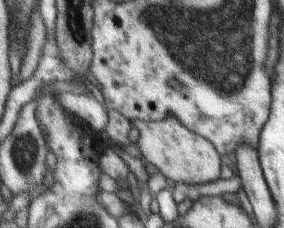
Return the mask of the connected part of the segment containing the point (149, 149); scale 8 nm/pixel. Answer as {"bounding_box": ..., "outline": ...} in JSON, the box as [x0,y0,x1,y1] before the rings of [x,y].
{"bounding_box":[130,116,220,184],"outline":[[[166,116],[163,120],[156,121],[132,120],[130,125],[139,131],[136,147],[141,155],[166,179],[185,184],[203,184],[218,179],[220,159],[215,146],[207,138],[192,133],[192,130],[182,125],[174,116]]]}

